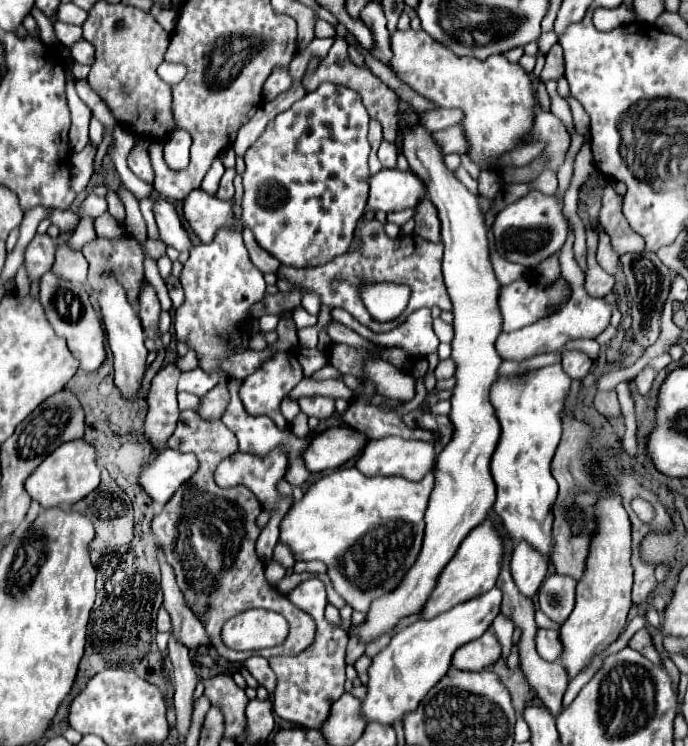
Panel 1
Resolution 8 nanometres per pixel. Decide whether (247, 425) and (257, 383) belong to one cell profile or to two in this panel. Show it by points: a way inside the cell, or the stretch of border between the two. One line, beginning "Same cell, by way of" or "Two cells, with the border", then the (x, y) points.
Two cells, with the border (243, 381), (239, 395), (246, 412), (252, 416), (268, 416), (282, 430), (289, 427)

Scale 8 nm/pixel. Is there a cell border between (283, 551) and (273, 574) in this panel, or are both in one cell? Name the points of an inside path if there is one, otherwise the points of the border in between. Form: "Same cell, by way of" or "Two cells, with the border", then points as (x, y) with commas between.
Two cells, with the border (273, 558), (279, 563), (281, 563), (286, 569)

